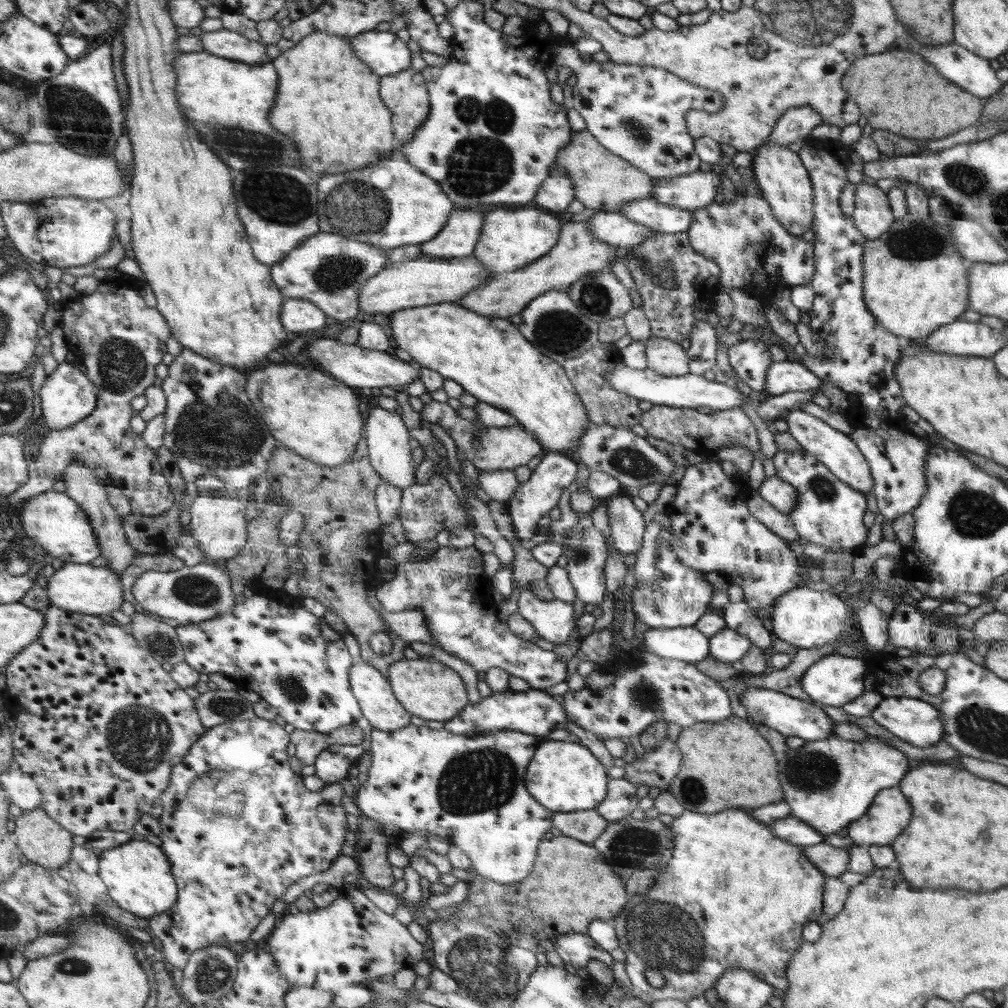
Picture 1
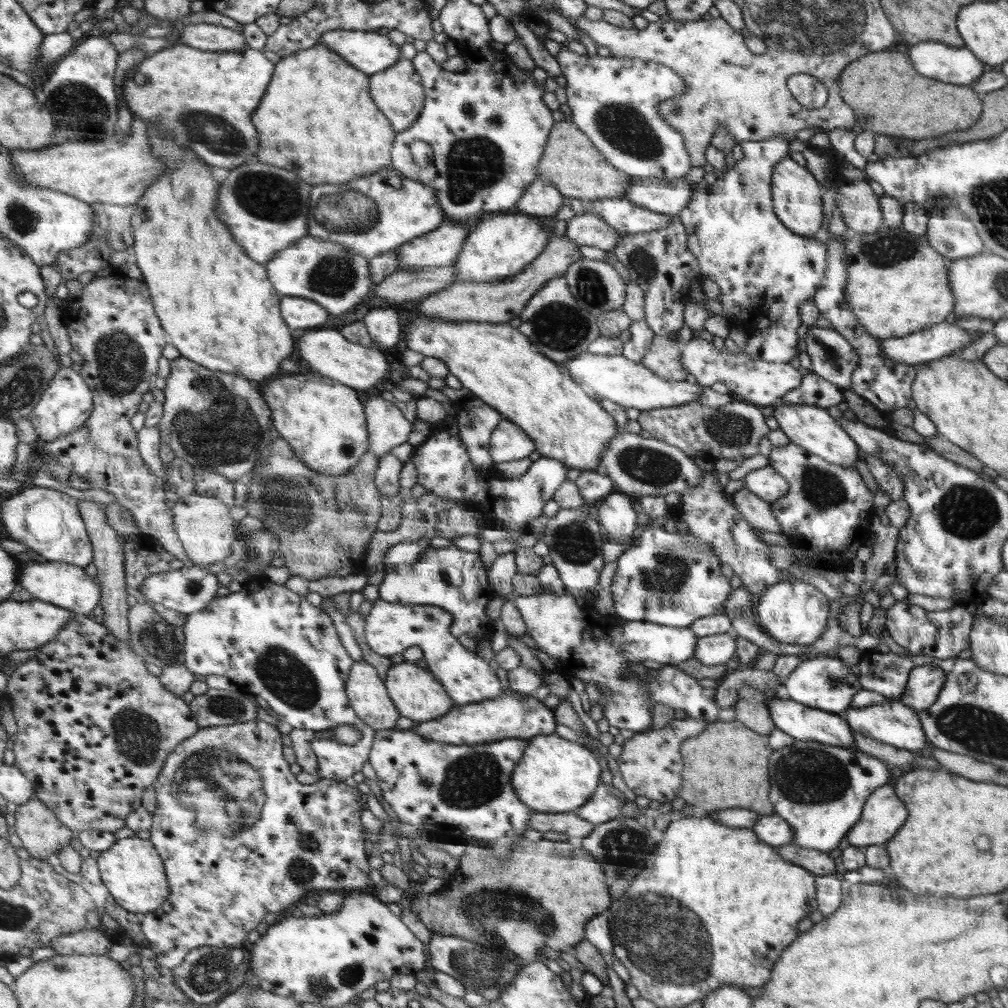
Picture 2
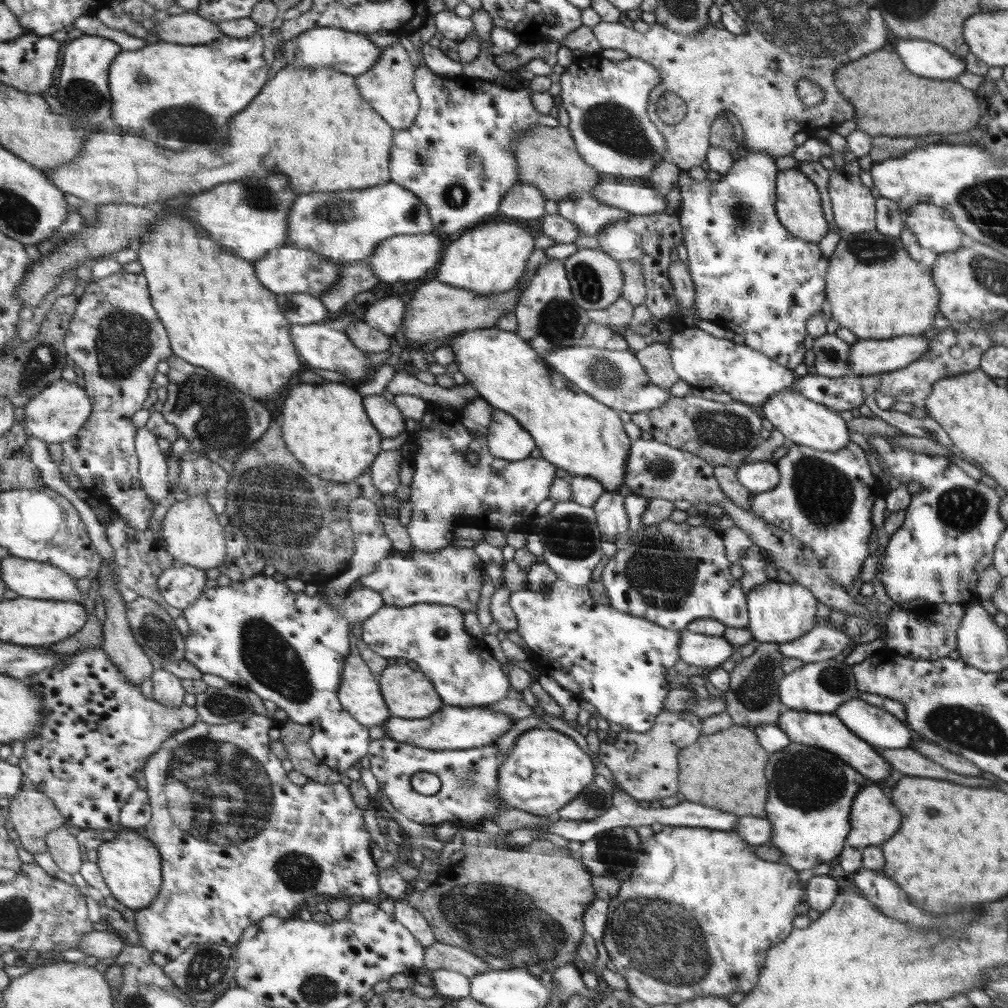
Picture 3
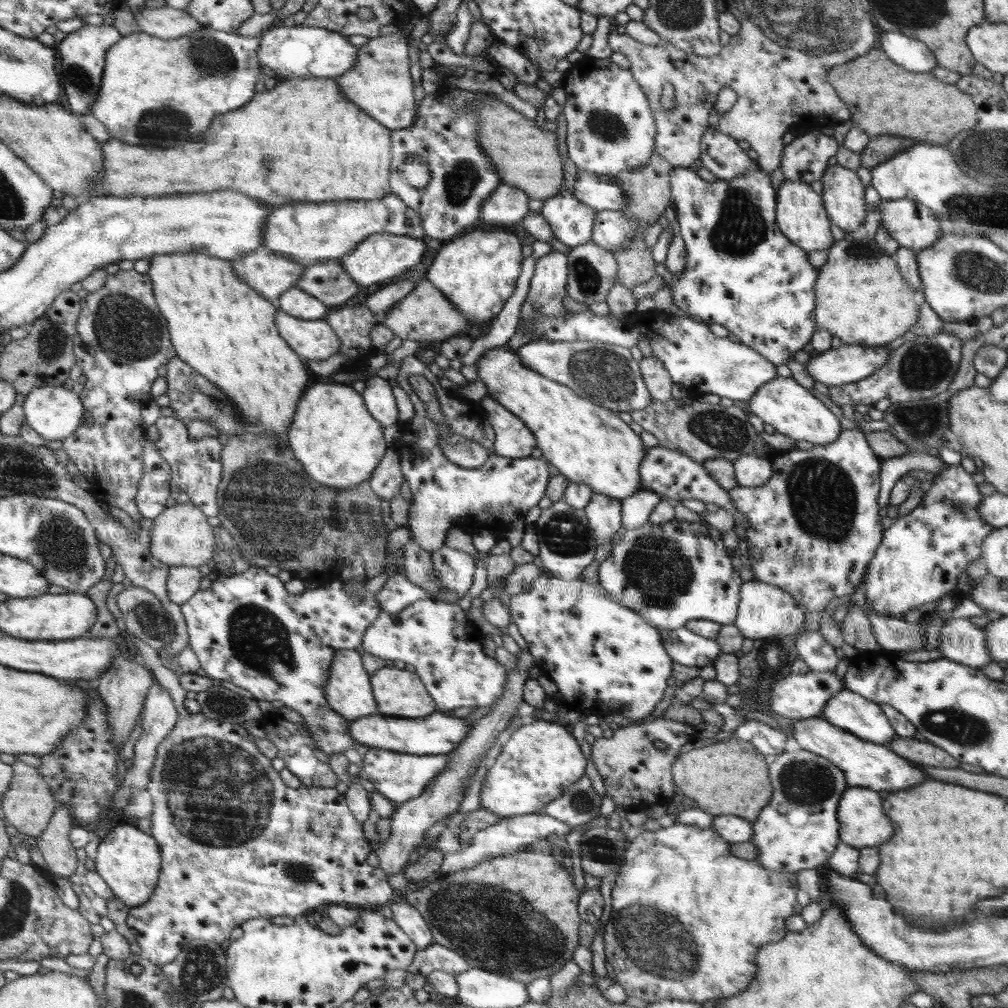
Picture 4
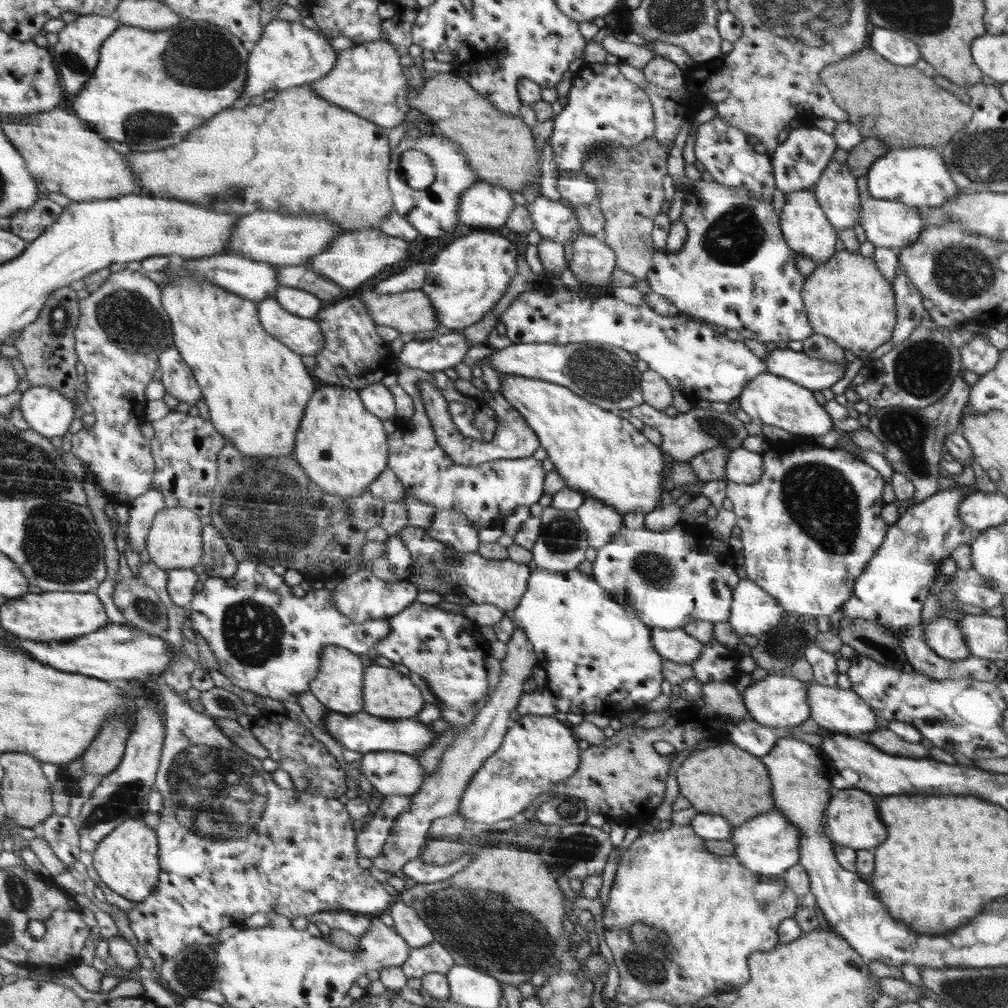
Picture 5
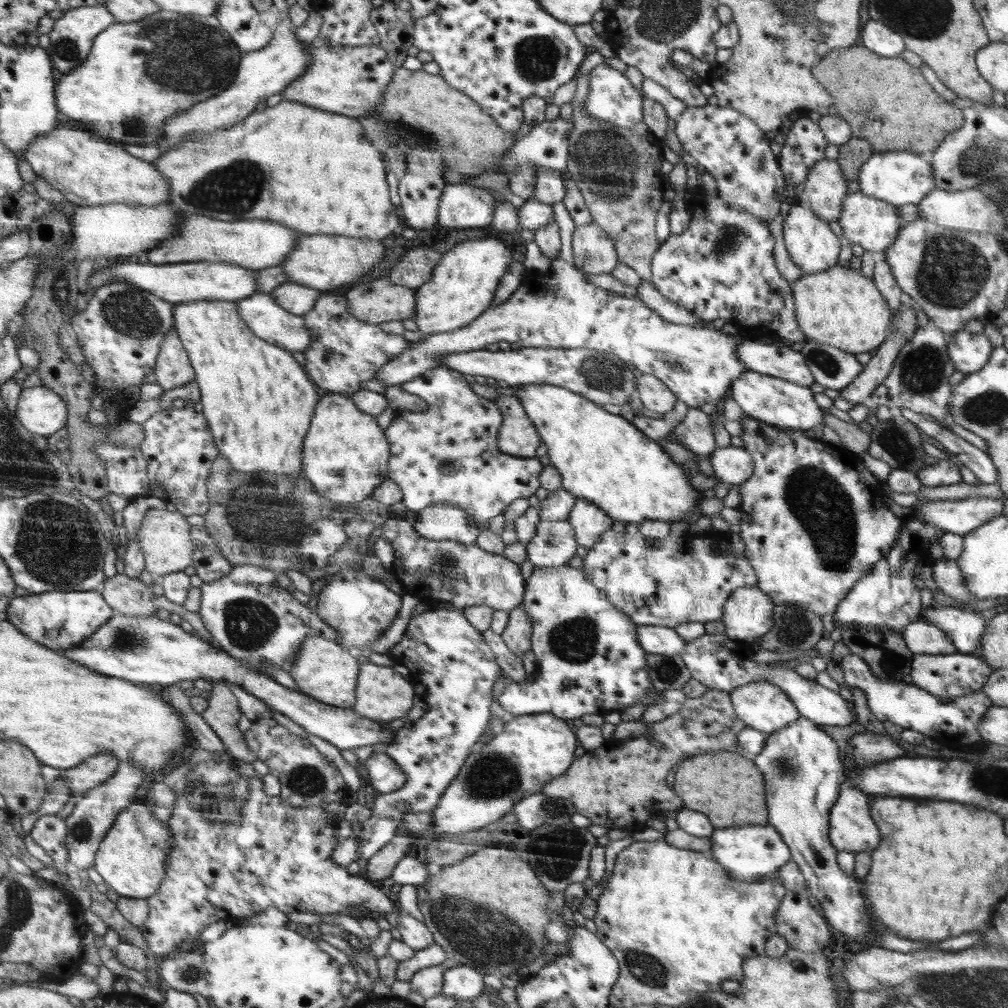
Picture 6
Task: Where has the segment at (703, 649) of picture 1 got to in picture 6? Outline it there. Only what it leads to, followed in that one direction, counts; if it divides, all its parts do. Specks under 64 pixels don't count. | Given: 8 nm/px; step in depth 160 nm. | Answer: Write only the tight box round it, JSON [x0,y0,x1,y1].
[498,565,654,720]

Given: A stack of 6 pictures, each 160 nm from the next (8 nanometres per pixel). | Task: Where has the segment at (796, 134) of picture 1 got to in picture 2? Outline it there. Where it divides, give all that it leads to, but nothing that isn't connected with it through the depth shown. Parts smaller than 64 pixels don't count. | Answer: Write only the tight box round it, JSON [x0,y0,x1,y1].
[677,134,827,363]

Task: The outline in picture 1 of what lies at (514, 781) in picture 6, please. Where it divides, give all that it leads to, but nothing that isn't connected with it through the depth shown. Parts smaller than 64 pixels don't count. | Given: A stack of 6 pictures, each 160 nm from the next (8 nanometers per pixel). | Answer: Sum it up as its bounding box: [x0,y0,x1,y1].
[526,739,608,813]

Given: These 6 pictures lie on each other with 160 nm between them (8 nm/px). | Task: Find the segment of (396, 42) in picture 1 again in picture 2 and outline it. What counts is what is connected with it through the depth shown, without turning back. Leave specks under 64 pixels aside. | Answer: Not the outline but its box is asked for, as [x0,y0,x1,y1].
[317,30,400,76]

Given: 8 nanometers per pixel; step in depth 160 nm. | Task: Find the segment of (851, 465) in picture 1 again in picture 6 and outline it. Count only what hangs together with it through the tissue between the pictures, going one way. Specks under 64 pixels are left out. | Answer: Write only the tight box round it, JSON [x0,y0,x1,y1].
[730,370,822,430]

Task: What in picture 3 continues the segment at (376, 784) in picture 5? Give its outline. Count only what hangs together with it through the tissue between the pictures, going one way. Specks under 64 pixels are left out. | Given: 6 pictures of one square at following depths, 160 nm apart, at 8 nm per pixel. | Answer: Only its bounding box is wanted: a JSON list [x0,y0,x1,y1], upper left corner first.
[366,737,508,830]

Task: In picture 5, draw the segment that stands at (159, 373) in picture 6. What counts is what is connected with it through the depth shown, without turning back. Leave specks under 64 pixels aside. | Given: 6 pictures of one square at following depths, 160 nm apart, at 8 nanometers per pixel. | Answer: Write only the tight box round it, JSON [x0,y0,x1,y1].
[161,346,205,405]

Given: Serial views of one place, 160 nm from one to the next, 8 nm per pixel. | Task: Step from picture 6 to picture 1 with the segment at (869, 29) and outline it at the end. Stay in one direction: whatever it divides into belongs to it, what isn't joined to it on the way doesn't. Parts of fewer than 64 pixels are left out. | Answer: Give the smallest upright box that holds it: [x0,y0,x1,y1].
[920,42,1004,101]

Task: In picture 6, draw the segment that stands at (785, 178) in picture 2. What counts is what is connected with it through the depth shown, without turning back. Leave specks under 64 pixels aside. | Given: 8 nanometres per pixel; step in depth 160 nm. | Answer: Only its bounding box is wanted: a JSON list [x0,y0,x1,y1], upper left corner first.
[782,203,840,274]

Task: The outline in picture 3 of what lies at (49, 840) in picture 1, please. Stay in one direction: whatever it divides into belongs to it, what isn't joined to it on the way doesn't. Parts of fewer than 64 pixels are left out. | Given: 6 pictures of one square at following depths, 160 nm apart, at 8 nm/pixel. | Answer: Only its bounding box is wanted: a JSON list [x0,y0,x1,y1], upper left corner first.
[8,778,68,854]

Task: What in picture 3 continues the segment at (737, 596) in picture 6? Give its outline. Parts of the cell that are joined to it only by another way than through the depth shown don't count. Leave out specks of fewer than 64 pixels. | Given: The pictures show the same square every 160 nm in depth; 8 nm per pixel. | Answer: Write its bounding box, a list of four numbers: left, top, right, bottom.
[747,580,820,643]

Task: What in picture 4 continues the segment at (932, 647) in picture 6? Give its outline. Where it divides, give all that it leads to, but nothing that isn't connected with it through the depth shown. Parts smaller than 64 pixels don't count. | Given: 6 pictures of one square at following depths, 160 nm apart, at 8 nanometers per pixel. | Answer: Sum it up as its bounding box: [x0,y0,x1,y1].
[939,618,991,668]

